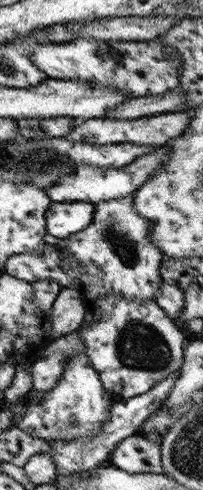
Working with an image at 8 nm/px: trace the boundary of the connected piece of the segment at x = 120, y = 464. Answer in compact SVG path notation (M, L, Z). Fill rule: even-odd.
M140 435L120 440L108 458L107 465L128 474L163 474L159 446L152 446Z

